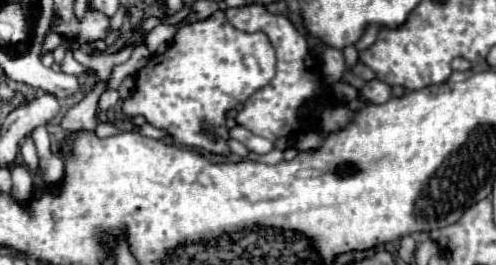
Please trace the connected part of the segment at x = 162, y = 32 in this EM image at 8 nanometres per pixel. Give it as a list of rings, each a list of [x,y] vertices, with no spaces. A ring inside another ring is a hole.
[[[159,25],[159,27],[155,27],[147,37],[145,37],[145,43],[147,43],[147,49],[155,55],[155,53],[163,53],[167,47],[169,47],[169,43],[171,43],[171,39],[173,39],[173,35],[177,33],[177,27],[175,25]]]

